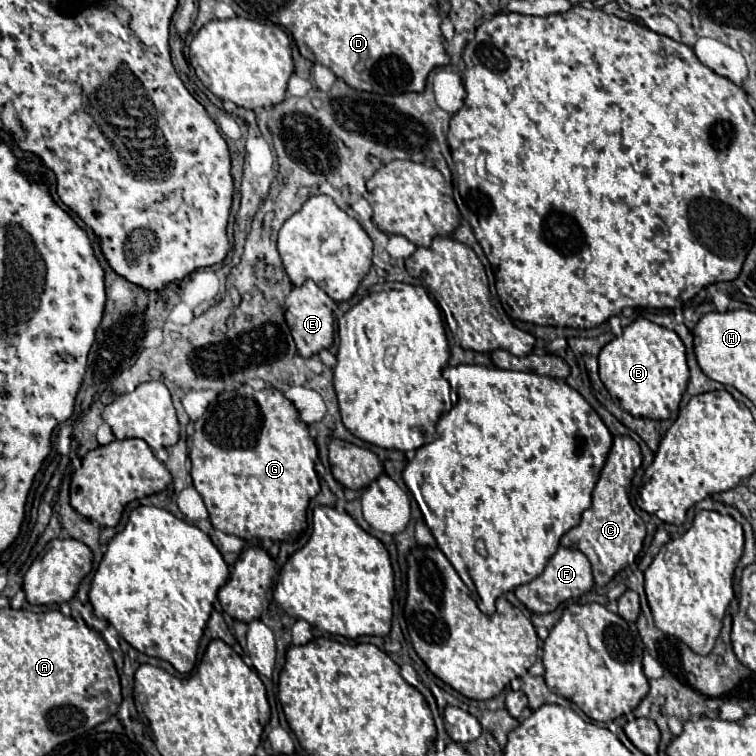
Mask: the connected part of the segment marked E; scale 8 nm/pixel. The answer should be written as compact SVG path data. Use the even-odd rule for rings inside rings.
M306 281L302 287L294 287L286 297L286 323L302 357L312 357L322 349L328 349L334 341L334 313L328 303L332 303L330 297L314 281Z

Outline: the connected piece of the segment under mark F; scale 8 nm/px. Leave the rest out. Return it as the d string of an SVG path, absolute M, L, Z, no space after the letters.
M558 547L558 551L548 559L546 569L542 575L538 575L534 581L520 585L516 589L516 597L532 611L532 613L550 613L554 611L562 601L572 599L572 597L580 597L584 593L588 593L594 585L594 577L592 577L592 569L590 569L590 561L586 559L586 555L578 549L570 549L570 547Z

